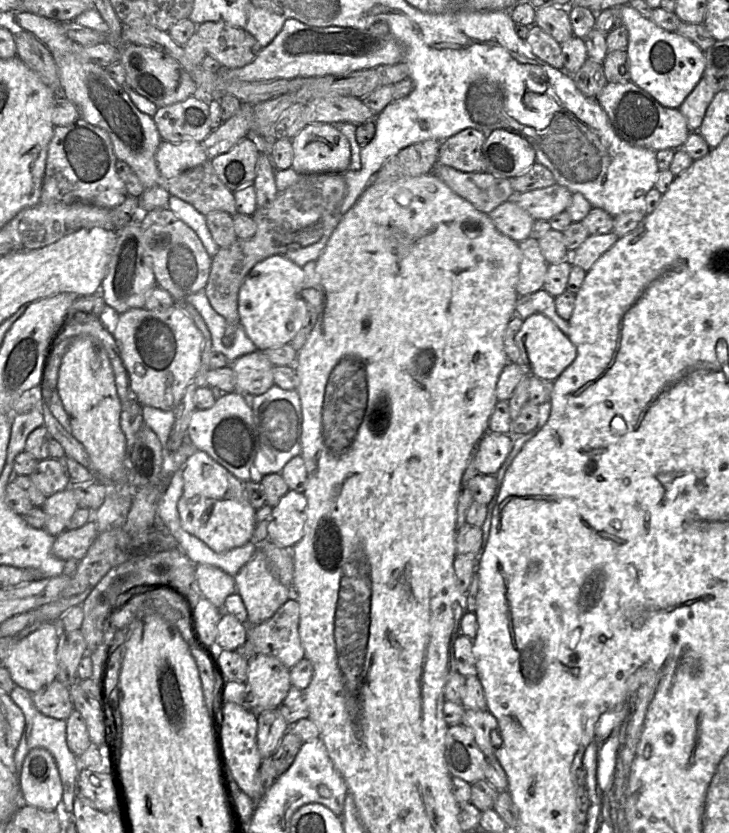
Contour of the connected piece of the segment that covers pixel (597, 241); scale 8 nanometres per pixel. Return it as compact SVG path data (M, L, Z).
M614 232L600 235L589 235L587 239L569 254L572 265L581 267L586 272L618 240Z

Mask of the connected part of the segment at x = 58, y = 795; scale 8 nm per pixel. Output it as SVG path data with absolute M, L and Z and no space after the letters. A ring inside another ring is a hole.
M34 748L26 755L20 774L22 802L48 811L62 807L63 787L52 754L44 748Z

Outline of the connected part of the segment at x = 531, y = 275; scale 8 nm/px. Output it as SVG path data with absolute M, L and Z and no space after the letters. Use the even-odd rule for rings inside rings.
M528 237L519 243L521 263L516 291L519 296L534 293L544 287L549 264L545 260L538 240Z

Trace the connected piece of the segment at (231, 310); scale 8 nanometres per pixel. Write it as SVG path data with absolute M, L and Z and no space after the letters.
M304 174L297 182L279 192L270 205L257 208L251 216L257 229L249 239L237 239L225 248L219 248L212 258L205 294L213 309L230 325L240 324L238 312L239 289L246 275L259 262L273 255L313 245L328 236L327 242L339 224L341 204L346 195L346 183L341 174Z

